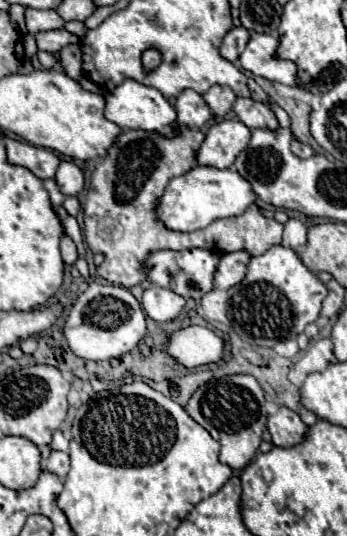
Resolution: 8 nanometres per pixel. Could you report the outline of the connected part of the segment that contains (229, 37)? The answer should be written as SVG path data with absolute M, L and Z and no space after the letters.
M242 26L240 28L232 28L222 40L222 46L220 46L222 58L226 58L230 62L236 62L240 52L244 50L248 38L250 38L250 32L246 28L242 28Z

